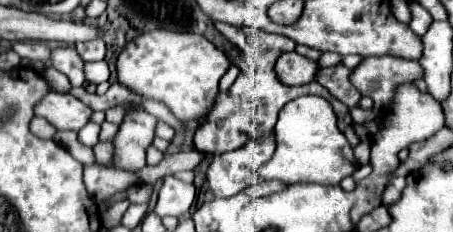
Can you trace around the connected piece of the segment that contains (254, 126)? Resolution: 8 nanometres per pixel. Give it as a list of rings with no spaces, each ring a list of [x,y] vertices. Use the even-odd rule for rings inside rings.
[[[214,22],[216,30],[228,40],[232,42],[242,54],[244,54],[244,60],[248,64],[248,68],[254,68],[252,72],[252,86],[248,88],[248,92],[240,98],[240,110],[230,114],[228,118],[224,120],[218,120],[218,122],[210,122],[206,120],[204,124],[198,126],[196,134],[194,134],[194,146],[200,150],[200,152],[228,152],[228,150],[234,150],[234,148],[240,148],[244,146],[246,140],[250,138],[260,138],[262,134],[266,132],[272,132],[274,130],[274,124],[276,124],[276,118],[278,118],[278,112],[282,110],[282,106],[298,96],[304,96],[304,94],[314,94],[314,96],[322,96],[326,98],[332,108],[334,108],[334,114],[338,116],[338,126],[342,130],[342,134],[346,136],[346,140],[350,142],[350,146],[356,146],[360,142],[360,138],[356,136],[354,132],[354,122],[350,118],[350,112],[348,108],[336,100],[324,86],[320,86],[318,82],[310,82],[310,84],[304,84],[304,86],[286,86],[282,84],[276,74],[274,74],[274,62],[278,60],[278,56],[282,52],[288,52],[288,50],[294,50],[296,44],[294,40],[286,38],[286,36],[278,36],[278,34],[270,34],[270,32],[260,32],[260,30],[254,30],[254,28],[240,28],[240,26],[230,26],[230,24],[222,24],[222,22]]]

